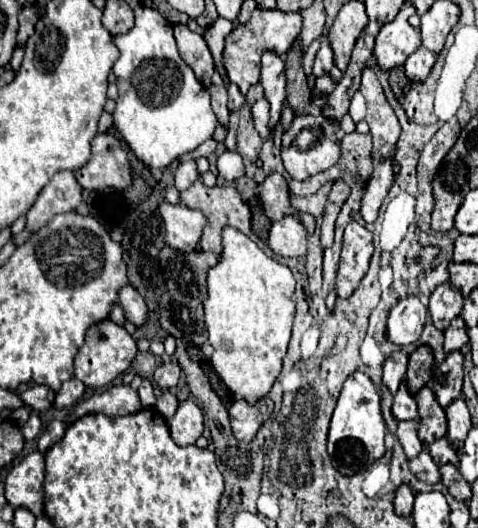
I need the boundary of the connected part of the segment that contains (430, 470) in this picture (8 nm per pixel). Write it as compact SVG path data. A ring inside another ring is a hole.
M426 449L410 461L410 467L412 467L412 473L424 483L438 483L440 481L438 465L434 463L434 459L430 457L430 453Z

